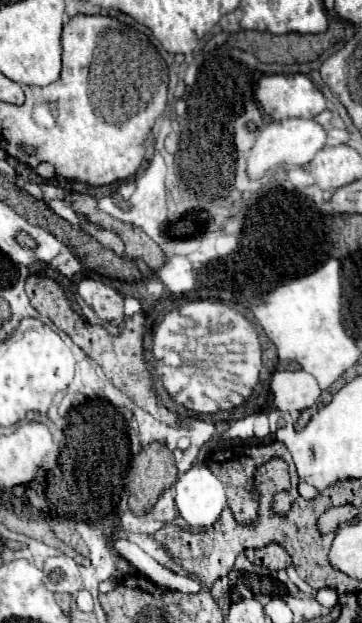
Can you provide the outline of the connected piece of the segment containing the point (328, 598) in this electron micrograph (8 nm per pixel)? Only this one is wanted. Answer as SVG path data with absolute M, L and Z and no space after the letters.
M322 587L318 593L316 593L316 599L318 599L318 603L322 603L322 605L326 605L326 607L334 607L336 603L338 603L338 591L334 591L332 587Z

